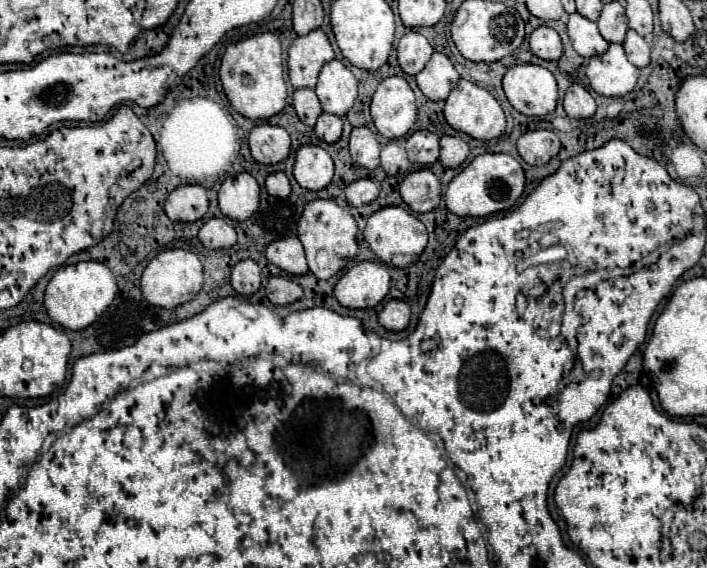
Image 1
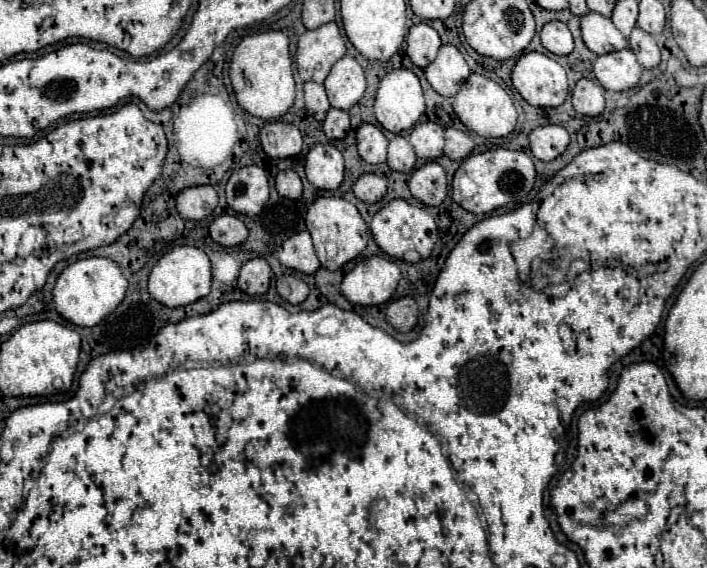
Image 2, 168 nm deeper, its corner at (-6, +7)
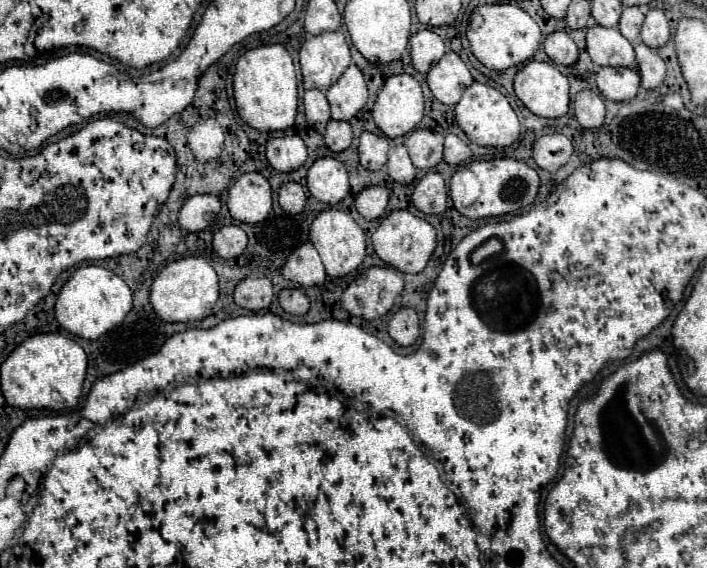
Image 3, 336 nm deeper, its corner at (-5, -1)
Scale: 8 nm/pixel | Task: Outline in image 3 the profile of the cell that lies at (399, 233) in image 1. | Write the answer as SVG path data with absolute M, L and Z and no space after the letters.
M391 211L381 221L381 225L377 227L371 241L373 241L375 253L387 265L395 267L401 273L419 273L419 271L425 269L425 265L429 263L429 259L431 259L431 255L435 251L437 235L435 235L435 229L427 221L415 217L413 213L409 213L409 211Z

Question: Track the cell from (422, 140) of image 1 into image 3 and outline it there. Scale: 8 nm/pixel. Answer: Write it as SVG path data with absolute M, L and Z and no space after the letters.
M417 129L407 137L405 147L417 169L433 169L443 159L443 135L437 131Z

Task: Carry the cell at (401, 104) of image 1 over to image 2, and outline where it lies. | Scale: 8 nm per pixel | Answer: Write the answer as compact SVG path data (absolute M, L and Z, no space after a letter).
M410 69L390 71L374 99L374 115L392 133L408 131L424 113L424 93L418 77Z

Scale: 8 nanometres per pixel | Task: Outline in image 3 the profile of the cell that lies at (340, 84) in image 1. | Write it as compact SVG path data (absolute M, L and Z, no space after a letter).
M355 63L329 87L327 99L331 105L331 117L337 121L353 119L367 103L367 85L363 73L357 69Z

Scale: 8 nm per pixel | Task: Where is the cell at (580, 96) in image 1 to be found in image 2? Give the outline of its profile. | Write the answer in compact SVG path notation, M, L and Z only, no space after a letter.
M580 79L572 89L572 105L580 115L600 115L604 111L602 87L590 79Z

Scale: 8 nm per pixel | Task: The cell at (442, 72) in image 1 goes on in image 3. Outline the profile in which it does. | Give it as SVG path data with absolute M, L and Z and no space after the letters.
M447 51L441 61L427 73L427 85L431 93L445 105L455 105L471 83L473 77L455 51Z

